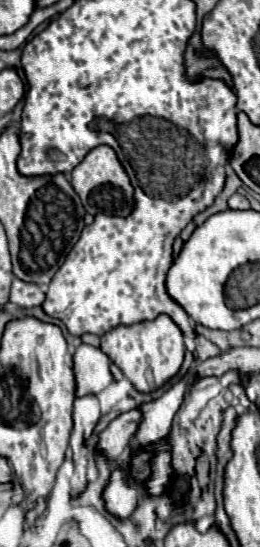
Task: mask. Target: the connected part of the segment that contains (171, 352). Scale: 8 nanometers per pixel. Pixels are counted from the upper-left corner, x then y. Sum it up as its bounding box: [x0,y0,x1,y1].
[100,314,184,392]

